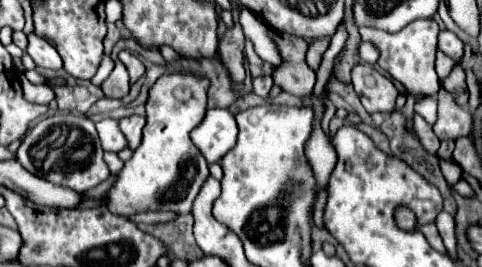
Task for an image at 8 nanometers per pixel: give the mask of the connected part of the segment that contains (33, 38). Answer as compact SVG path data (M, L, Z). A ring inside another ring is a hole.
M36 33L28 35L28 55L34 59L36 67L54 69L54 71L62 69L62 59L60 59L58 51L48 41L38 37Z

